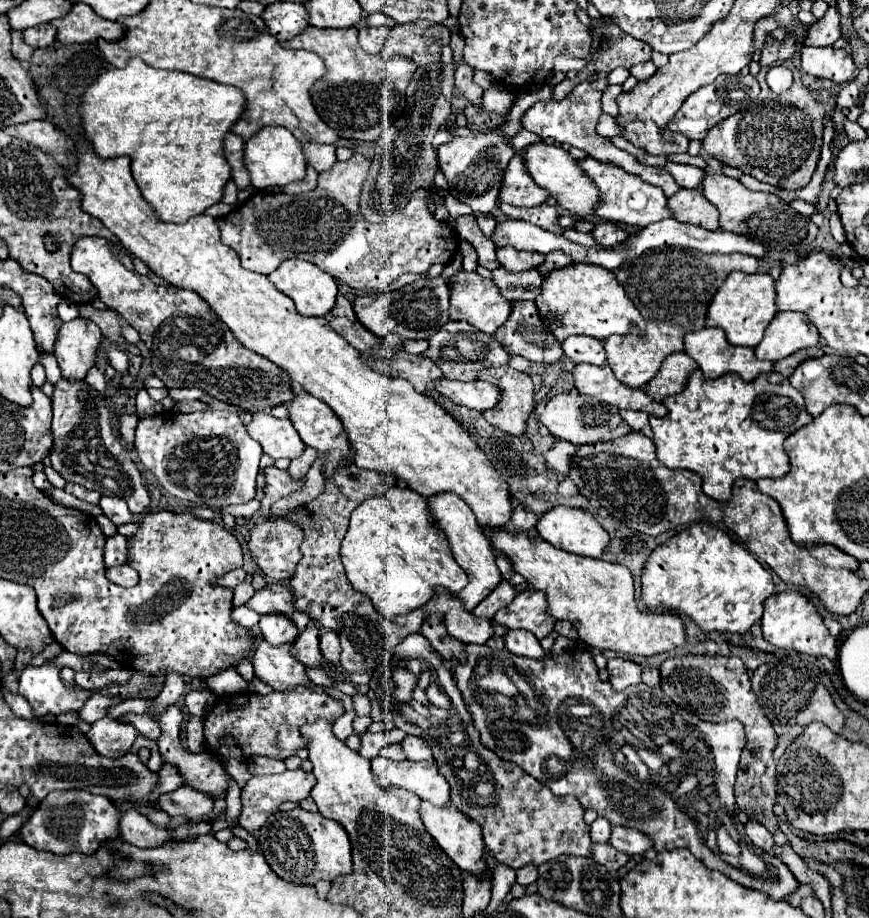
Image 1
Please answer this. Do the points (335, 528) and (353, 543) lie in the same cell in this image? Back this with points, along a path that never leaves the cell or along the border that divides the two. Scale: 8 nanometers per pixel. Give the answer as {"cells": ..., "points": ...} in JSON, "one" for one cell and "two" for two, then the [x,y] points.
{"cells":"two","points":[[388,488],[384,495],[366,498],[352,512],[348,531],[341,545],[341,561],[348,580],[358,592],[365,594],[385,617]]}

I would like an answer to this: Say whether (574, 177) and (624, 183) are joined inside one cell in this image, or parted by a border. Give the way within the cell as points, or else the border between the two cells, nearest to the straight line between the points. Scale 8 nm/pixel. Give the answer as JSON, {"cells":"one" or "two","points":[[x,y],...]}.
{"cells":"two","points":[[577,162],[576,164],[594,182],[599,192],[599,202],[594,210],[594,217]]}

